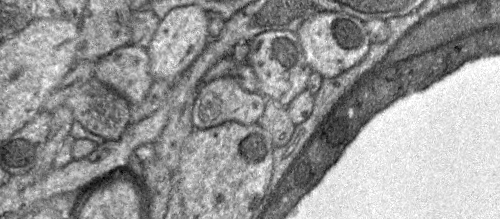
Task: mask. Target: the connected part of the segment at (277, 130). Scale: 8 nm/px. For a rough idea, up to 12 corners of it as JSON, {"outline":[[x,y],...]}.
{"outline":[[266,99],[257,123],[274,147],[285,145],[295,129],[287,108]]}

